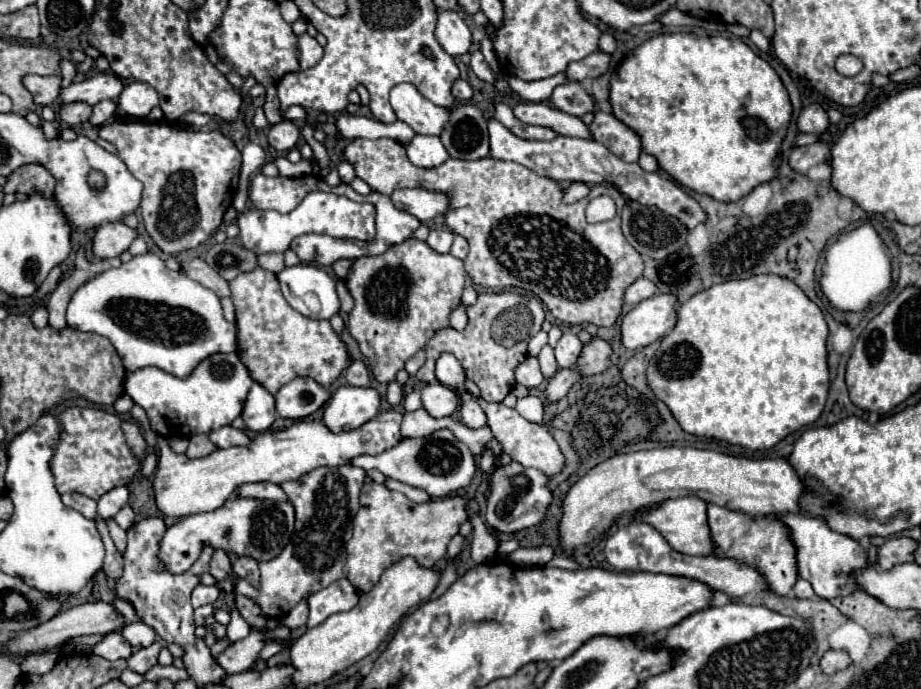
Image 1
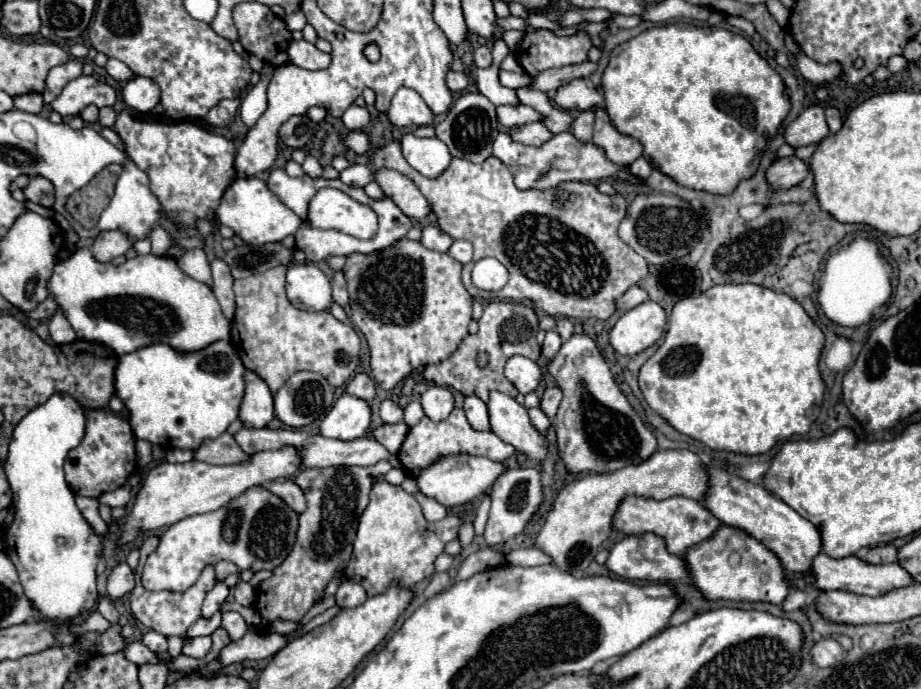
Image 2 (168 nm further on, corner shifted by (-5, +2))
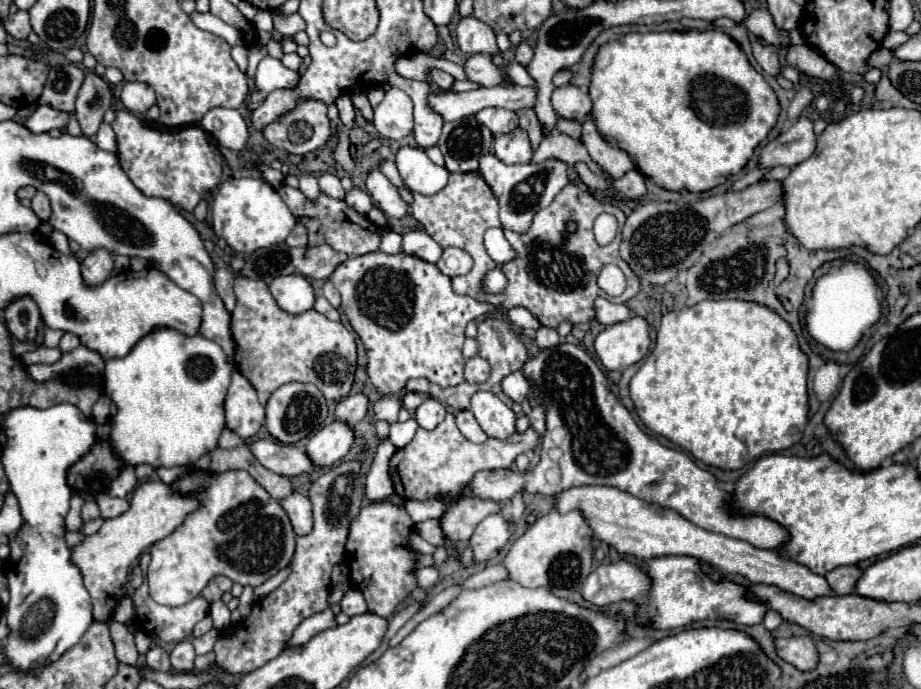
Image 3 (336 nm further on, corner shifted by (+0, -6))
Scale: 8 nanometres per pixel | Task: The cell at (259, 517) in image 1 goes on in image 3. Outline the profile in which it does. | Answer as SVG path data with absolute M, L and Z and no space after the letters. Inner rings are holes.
M191 468L171 484L173 492L195 494L199 508L191 512L181 526L167 538L151 546L151 564L147 570L149 594L165 606L183 606L197 598L215 576L227 576L243 586L261 586L267 578L283 570L295 552L295 534L281 504L257 484L245 470L227 470L221 474Z

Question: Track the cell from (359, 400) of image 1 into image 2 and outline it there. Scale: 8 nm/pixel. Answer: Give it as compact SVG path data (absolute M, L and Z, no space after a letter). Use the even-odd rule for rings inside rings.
M342 394L332 410L320 424L320 432L326 438L338 440L354 440L368 432L372 422L372 410L366 400L356 398L352 394Z

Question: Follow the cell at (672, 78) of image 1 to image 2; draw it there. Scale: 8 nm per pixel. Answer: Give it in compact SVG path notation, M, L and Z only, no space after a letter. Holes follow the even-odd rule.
M670 24L670 26L660 26L660 28L650 28L644 30L642 34L634 36L632 40L628 40L626 44L618 46L612 56L610 56L610 64L602 76L602 90L604 90L604 100L606 100L606 110L614 122L614 126L618 126L618 130L622 134L628 134L636 140L640 140L640 144L644 146L644 156L664 174L668 174L672 180L676 180L678 184L692 188L692 190L704 190L710 194L732 194L736 190L736 186L746 180L752 178L760 166L758 160L758 152L762 148L766 148L768 140L772 140L778 134L778 128L782 124L782 120L786 118L786 114L790 112L790 100L786 96L784 90L784 82L780 78L780 74L770 68L770 64L752 48L752 44L742 38L740 34L734 34L730 30L708 30L708 28L698 28L692 24Z

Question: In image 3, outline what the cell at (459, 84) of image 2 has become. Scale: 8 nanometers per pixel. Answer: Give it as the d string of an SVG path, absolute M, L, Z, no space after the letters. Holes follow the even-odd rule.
M433 68L433 70L429 72L429 76L431 76L431 80L433 80L437 86L441 86L441 88L449 88L449 86L453 84L453 76L447 74L447 72L443 72L443 70Z

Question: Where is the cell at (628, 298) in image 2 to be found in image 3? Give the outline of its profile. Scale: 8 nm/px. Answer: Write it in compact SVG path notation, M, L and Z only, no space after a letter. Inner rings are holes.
M597 298L595 300L595 320L603 326L611 326L617 322L625 322L629 320L633 314L625 304L613 304L607 302L605 298Z

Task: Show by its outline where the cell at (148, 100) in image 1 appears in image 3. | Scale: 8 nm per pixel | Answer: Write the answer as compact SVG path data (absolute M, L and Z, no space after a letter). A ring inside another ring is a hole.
M125 82L121 92L121 102L127 110L135 114L145 114L155 104L155 92L143 82Z

